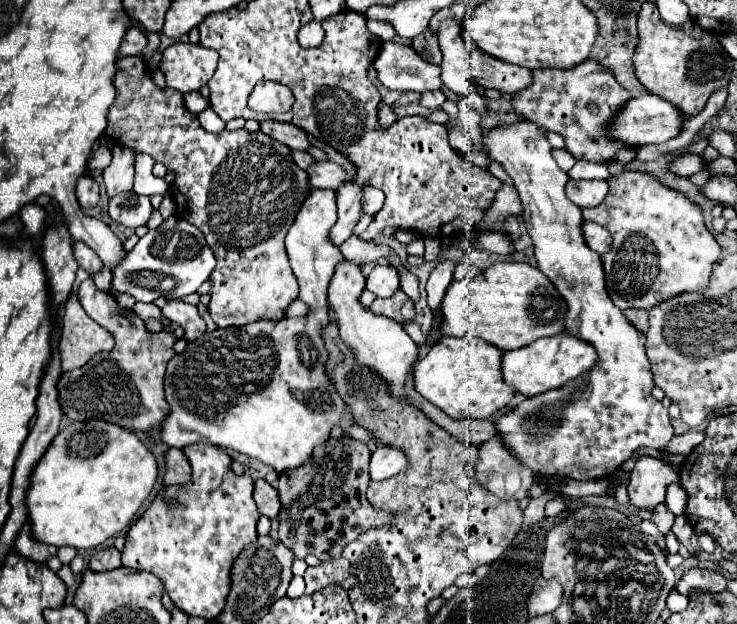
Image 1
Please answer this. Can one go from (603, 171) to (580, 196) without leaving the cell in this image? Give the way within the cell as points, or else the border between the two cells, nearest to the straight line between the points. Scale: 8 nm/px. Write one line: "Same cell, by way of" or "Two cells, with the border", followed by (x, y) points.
Two cells, with the border (570, 179), (576, 181), (596, 179), (608, 180)

